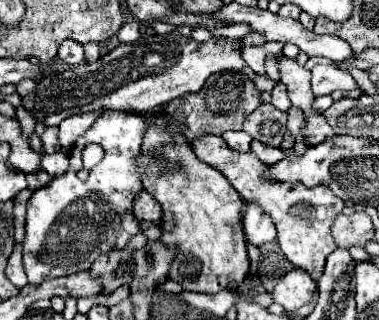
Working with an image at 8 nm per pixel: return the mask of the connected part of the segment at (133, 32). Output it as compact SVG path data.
M138 20L126 22L126 24L120 28L120 32L118 32L120 42L134 42L134 40L138 40L141 36L139 26Z

